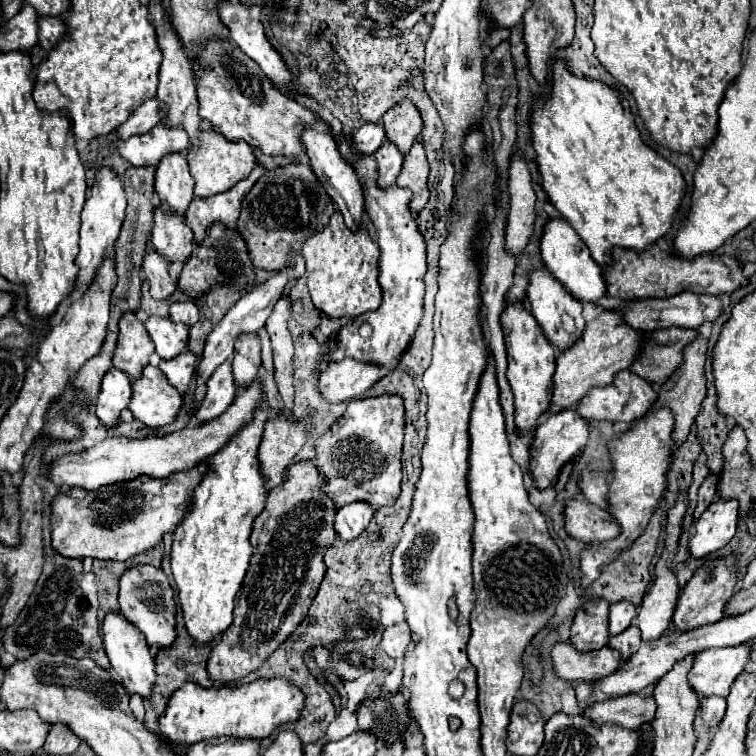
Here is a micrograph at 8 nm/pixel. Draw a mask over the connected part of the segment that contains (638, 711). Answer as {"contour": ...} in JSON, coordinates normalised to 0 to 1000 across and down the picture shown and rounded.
{"contour":[[[825,918],[815,923],[802,923],[796,929],[783,929],[772,937],[770,947],[791,955],[791,958],[812,958],[828,966],[844,966],[847,958],[860,955],[865,950],[865,923]]]}

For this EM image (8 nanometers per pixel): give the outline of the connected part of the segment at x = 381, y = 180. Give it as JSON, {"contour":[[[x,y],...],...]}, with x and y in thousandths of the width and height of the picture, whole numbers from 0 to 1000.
{"contour":[[[511,188],[511,190],[505,190],[505,196],[500,196],[495,209],[500,214],[500,243],[505,249],[511,249],[513,243],[521,243],[532,225],[532,212],[534,212],[532,201],[526,201],[526,196],[521,196],[521,190]]]}

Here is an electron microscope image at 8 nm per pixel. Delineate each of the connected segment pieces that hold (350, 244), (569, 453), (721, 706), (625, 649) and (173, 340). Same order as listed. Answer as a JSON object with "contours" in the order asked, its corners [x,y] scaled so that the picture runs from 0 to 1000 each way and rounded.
{"contours":[[[[442,280],[437,296],[426,307],[418,307],[415,312],[410,312],[410,317],[405,317],[399,339],[405,344],[410,394],[431,418],[474,418],[497,410],[505,402],[505,381],[500,376],[503,331],[479,299],[471,307],[458,302],[452,280]]],[[[751,540],[749,545],[733,545],[733,550],[725,550],[722,558],[712,563],[706,587],[701,593],[701,630],[706,635],[706,643],[712,648],[730,643],[741,619],[775,590],[778,579],[780,579],[780,558],[765,550],[759,540]]],[[[950,921],[929,923],[926,939],[929,939],[929,955],[934,960],[950,960],[960,944],[960,926],[950,923]]],[[[836,825],[833,831],[828,831],[828,836],[823,836],[823,839],[817,839],[817,841],[810,841],[810,844],[804,847],[804,854],[812,857],[812,860],[817,860],[823,876],[828,876],[828,873],[844,860],[844,852],[847,852],[847,849],[849,849],[849,847],[847,847],[847,833],[844,833],[841,825]]],[[[198,418],[190,431],[206,458],[206,468],[214,476],[228,476],[243,463],[249,450],[249,434],[243,429],[233,429],[214,418]]]]}

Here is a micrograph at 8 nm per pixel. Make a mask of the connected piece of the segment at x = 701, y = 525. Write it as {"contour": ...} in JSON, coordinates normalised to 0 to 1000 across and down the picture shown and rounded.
{"contour":[[[947,653],[937,675],[918,693],[918,709],[910,717],[915,735],[929,738],[963,720],[974,704],[974,690],[976,661],[955,661],[955,656]]]}

